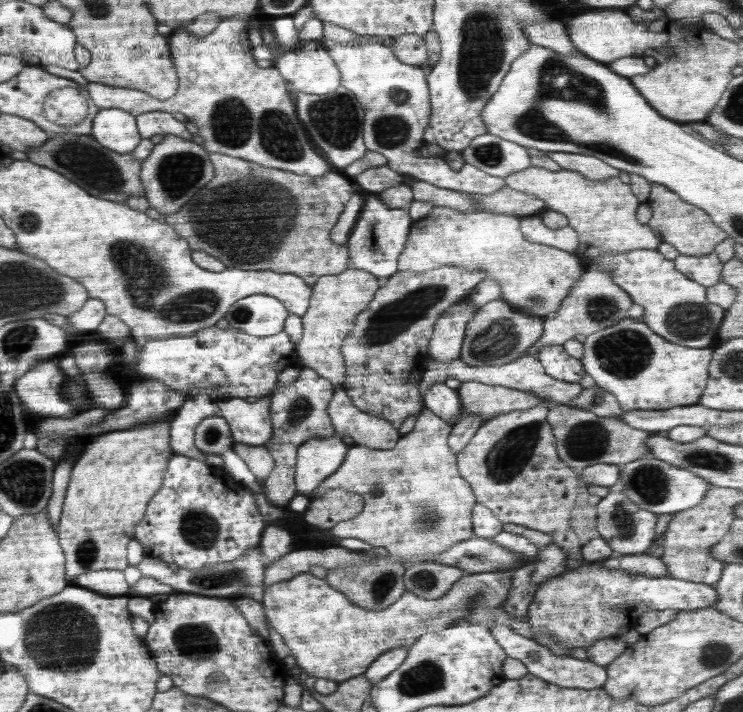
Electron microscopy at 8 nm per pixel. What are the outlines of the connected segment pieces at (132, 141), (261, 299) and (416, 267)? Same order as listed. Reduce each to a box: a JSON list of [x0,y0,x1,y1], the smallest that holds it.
[[91,108,141,154],[223,294,289,337],[400,206,585,317]]

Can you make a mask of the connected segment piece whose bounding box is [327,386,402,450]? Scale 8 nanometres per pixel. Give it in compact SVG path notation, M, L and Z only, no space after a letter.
M337 386L327 408L335 432L349 434L358 445L372 450L392 450L402 435L388 420L358 410L343 387Z

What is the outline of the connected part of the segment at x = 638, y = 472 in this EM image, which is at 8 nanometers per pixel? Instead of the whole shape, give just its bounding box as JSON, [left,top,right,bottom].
[609,456,712,515]

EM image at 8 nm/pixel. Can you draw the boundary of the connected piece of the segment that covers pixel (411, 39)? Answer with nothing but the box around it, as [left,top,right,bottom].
[388,34,432,73]

